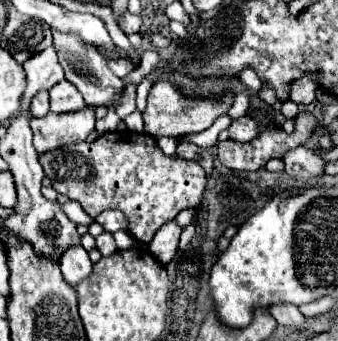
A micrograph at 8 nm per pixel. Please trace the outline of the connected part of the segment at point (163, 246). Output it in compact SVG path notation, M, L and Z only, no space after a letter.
M167 222L165 226L161 226L161 230L157 230L155 238L149 244L149 252L157 258L157 262L161 262L161 266L167 266L171 258L177 254L179 236L181 228L175 222Z

